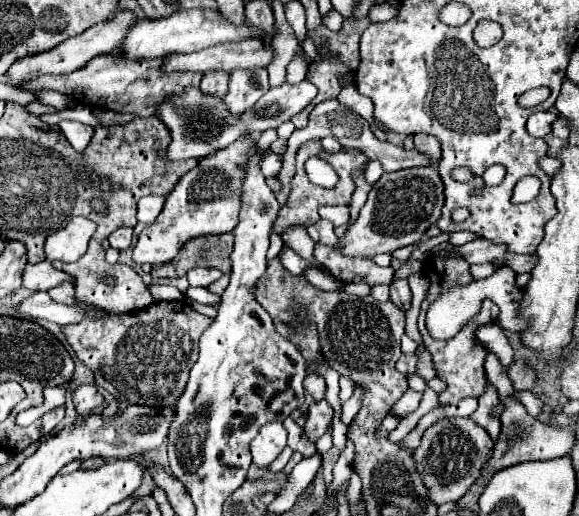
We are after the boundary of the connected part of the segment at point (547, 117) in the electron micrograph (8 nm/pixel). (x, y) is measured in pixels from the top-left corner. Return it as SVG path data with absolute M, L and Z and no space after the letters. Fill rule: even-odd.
M533 112L527 120L527 132L533 138L543 138L545 134L551 132L551 124L557 120L557 114L553 112Z

